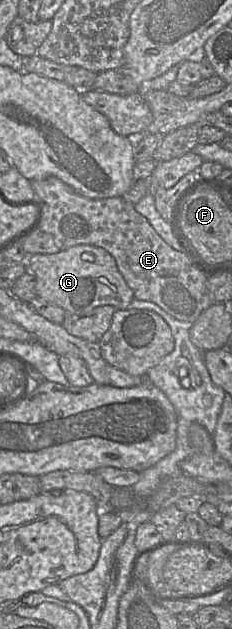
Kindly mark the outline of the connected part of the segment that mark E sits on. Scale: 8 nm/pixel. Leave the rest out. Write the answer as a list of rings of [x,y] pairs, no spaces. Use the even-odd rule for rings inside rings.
[[[54,176],[31,182],[35,193],[33,200],[41,209],[38,228],[53,235],[61,250],[80,244],[105,249],[114,257],[120,273],[133,290],[135,299],[155,303],[175,319],[190,323],[195,322],[199,315],[214,303],[207,288],[208,277],[193,265],[184,252],[171,248],[156,233],[149,221],[135,210],[134,204],[123,197],[87,198]]]

